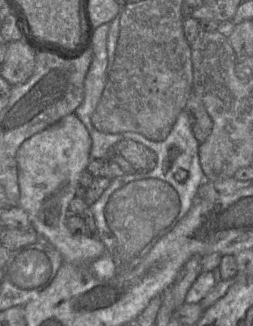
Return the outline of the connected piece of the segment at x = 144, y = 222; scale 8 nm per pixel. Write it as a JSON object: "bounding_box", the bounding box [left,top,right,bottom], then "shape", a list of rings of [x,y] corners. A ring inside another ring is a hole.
{"bounding_box":[89,110,206,279],"shape":[[[184,110],[162,141],[150,140],[136,132],[125,132],[123,137],[152,150],[156,154],[156,165],[147,172],[113,178],[99,199],[89,205],[95,218],[98,237],[105,245],[104,254],[91,263],[91,271],[99,279],[113,278],[138,265],[154,244],[188,213],[198,200],[200,185],[206,180],[199,159],[199,142],[191,130],[188,114]],[[179,169],[188,173],[183,181],[175,179],[175,173]],[[113,250],[120,254],[119,258],[115,258],[115,262]]]}

